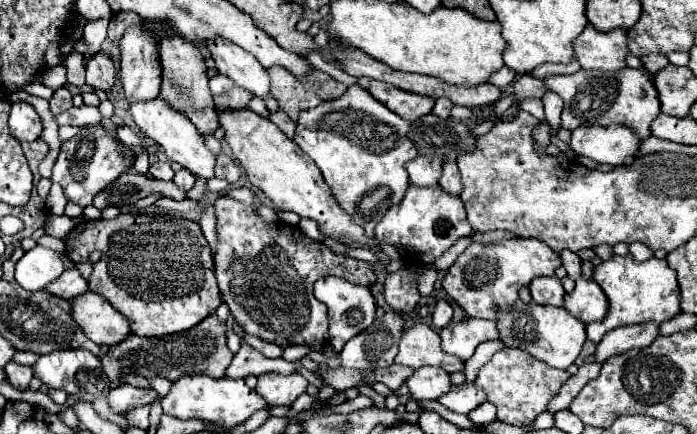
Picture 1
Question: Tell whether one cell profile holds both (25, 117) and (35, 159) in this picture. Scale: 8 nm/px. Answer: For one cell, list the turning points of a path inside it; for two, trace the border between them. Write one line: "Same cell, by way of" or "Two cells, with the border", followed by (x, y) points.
Two cells, with the border (21, 144), (23, 144), (24, 142), (36, 141), (38, 138), (40, 138)

